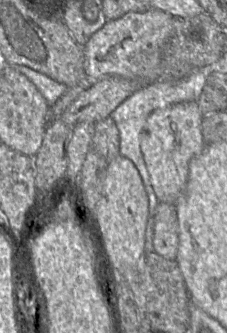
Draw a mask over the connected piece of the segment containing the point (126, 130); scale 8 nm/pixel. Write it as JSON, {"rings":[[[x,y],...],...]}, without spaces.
{"rings":[[[201,68],[191,72],[186,77],[181,79],[161,79],[144,85],[140,90],[134,92],[126,100],[124,100],[111,114],[110,117],[115,122],[119,131],[119,154],[125,158],[130,159],[137,168],[148,199],[149,199],[149,213],[145,230],[145,252],[155,252],[153,247],[153,233],[154,233],[154,217],[155,209],[159,203],[157,196],[154,193],[150,182],[150,176],[143,158],[140,148],[140,133],[145,125],[148,116],[156,109],[164,108],[172,104],[196,101],[198,100],[204,86],[207,84],[207,77],[209,68]]]}

